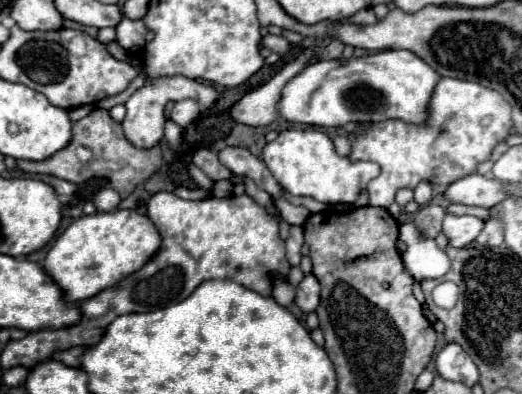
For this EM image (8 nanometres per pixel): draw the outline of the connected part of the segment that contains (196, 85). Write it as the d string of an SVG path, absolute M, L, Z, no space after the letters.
M171 76L171 78L157 78L157 80L151 80L147 78L143 88L139 88L127 102L125 102L125 108L127 108L127 116L123 120L123 132L127 136L127 140L131 144L135 144L137 148L153 148L157 146L161 140L163 140L163 124L165 124L165 116L163 116L163 108L169 100L185 100L185 98L193 98L197 102L201 102L201 108L207 110L211 108L219 94L215 90L213 84L209 82L199 82L199 80L191 80L191 78L185 78L185 76Z

